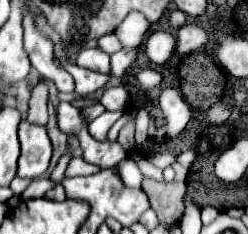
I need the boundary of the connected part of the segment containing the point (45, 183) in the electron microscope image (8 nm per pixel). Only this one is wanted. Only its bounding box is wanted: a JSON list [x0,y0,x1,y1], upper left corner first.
[22,178,60,200]

